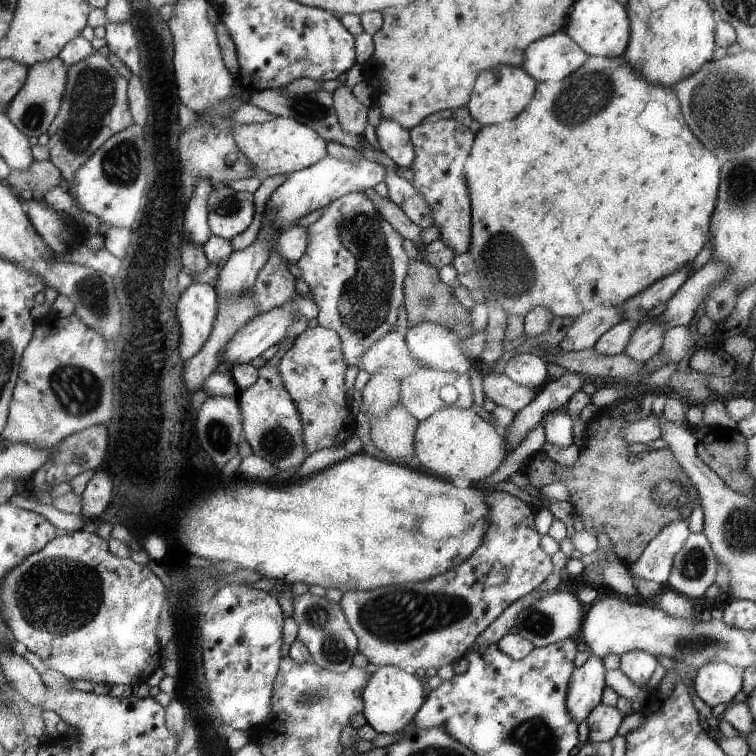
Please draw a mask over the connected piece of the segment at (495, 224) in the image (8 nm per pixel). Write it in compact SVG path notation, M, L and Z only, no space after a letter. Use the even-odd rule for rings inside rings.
M589 55L589 60L580 69L561 81L537 82L537 92L534 93L533 100L516 118L498 125L486 125L477 132L473 150L465 161L465 175L473 207L473 232L466 254L472 258L476 266L480 279L479 289L484 292L486 301L498 302L506 312L524 317L537 306L548 308L554 316L575 318L596 306L622 305L634 294L641 293L661 278L669 277L684 268L684 265L692 263L702 248L712 241L710 218L713 218L712 212L716 208L716 198L720 192L718 190L720 168L722 162L706 146L702 148L702 142L688 128L686 120L682 118L680 102L673 90L664 86L652 86L646 82L641 70L634 68L624 55L616 58ZM520 252L524 252L526 264L530 266L520 262Z

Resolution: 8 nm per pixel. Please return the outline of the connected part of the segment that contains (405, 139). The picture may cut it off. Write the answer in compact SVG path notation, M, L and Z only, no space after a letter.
M382 117L375 132L380 150L388 155L396 166L408 168L413 165L416 150L411 141L409 130L400 126L398 122Z

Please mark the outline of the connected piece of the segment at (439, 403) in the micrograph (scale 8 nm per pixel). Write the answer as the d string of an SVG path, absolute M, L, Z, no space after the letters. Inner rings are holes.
M419 368L414 374L401 379L401 403L420 423L437 410L452 404L458 408L470 409L473 405L470 374L453 374Z

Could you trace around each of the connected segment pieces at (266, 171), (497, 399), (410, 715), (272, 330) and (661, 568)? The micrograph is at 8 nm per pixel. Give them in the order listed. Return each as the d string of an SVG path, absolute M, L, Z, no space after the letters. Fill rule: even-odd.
M276 117L264 123L242 125L237 134L237 144L242 154L254 164L254 177L263 181L278 174L292 174L304 170L329 156L328 144L312 128L291 118Z
M487 368L484 376L484 398L492 400L496 406L506 407L513 412L518 412L535 397L539 390L530 390L528 386L518 384L511 380L505 373L497 373Z
M384 665L372 674L364 690L365 708L362 714L377 733L395 734L416 719L426 700L426 690L414 673L410 674L399 666Z
M298 295L290 298L288 302L284 302L277 309L254 316L254 318L248 320L248 324L244 324L238 330L237 334L234 334L234 338L228 340L228 346L226 346L224 354L222 354L223 362L229 362L233 365L250 363L256 356L261 356L267 348L274 344L279 344L282 338L288 336L289 326L294 321L300 319L312 320L312 318L318 316L319 312L320 307L317 303L310 298L306 298L306 296Z
M689 519L673 522L668 525L654 540L651 540L634 564L625 564L626 572L634 580L642 578L653 580L667 586L676 553L691 533Z

